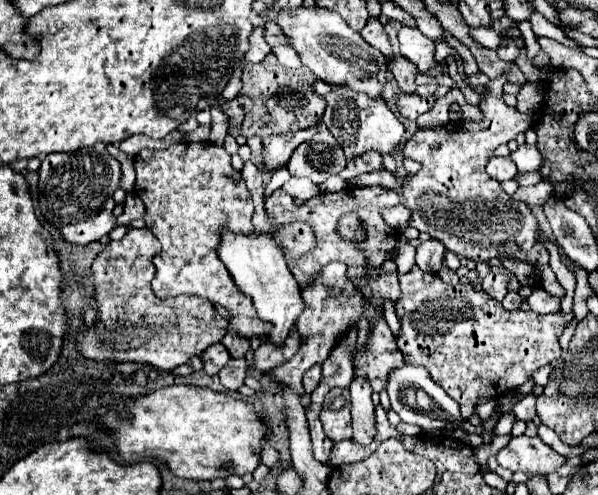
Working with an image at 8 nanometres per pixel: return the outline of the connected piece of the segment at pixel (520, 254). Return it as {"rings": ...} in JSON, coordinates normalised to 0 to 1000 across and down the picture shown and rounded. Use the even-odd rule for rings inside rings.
{"rings":[[[829,154],[803,190],[803,246],[749,246],[732,259],[706,259],[672,295],[672,311],[706,331],[702,347],[672,368],[672,412],[686,420],[686,457],[742,489],[742,497],[783,525],[813,529],[819,521],[866,521],[883,533],[916,533],[920,513],[896,489],[903,473],[890,424],[860,408],[836,372],[813,352],[813,327],[833,291],[849,291],[863,271],[890,255],[886,234],[846,214],[839,174],[846,154]]]}

